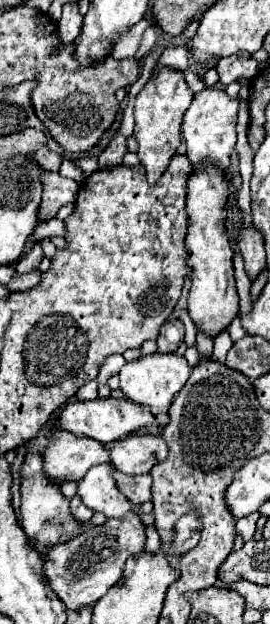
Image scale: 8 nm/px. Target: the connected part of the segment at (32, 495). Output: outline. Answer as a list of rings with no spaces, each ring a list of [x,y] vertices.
[[[35,438],[29,444],[29,452],[25,456],[25,464],[23,464],[23,470],[21,470],[21,476],[23,476],[23,482],[21,482],[21,498],[23,498],[23,504],[21,504],[21,514],[23,514],[23,530],[27,536],[35,538],[37,544],[39,544],[39,550],[45,550],[57,542],[67,542],[69,538],[75,538],[79,536],[85,528],[77,524],[77,520],[73,518],[73,514],[69,512],[69,500],[61,494],[59,486],[49,482],[45,476],[43,476],[43,462],[41,462],[41,450],[45,446],[49,446],[51,438]]]

